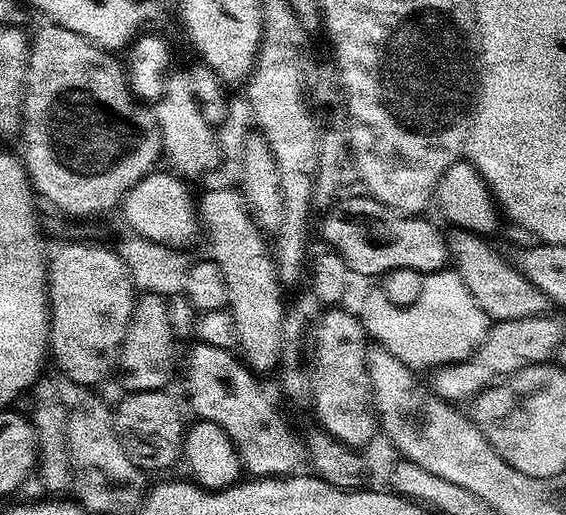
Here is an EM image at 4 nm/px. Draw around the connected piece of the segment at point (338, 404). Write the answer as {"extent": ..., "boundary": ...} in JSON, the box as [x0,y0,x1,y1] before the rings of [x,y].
{"extent":[312,306,376,450],"boundary":[[[334,306],[323,311],[316,321],[314,330],[314,394],[312,405],[318,415],[321,431],[332,434],[342,444],[359,450],[365,449],[365,444],[376,436],[376,417],[370,395],[368,370],[366,369],[366,350],[368,347],[368,333],[362,327],[361,319],[350,312],[345,312],[345,307]]]}

